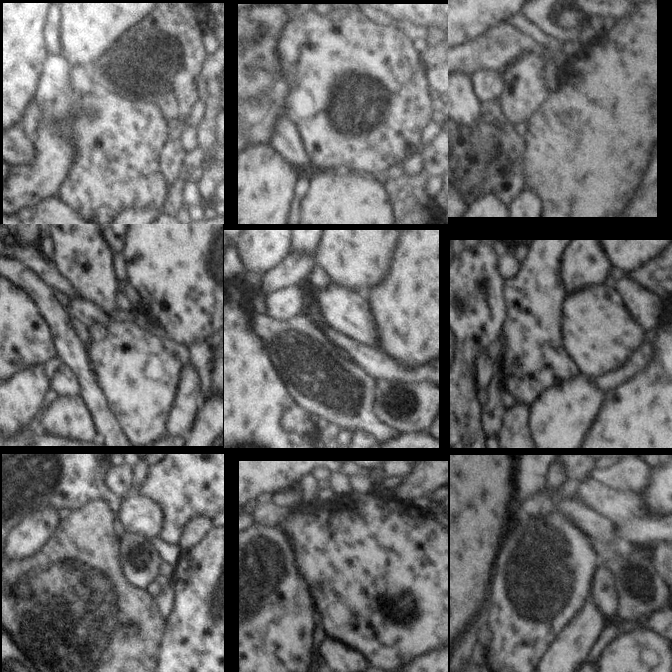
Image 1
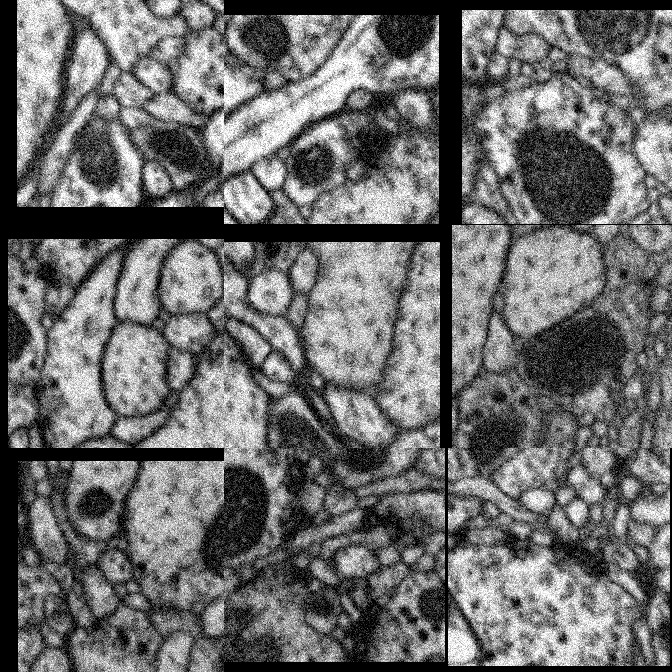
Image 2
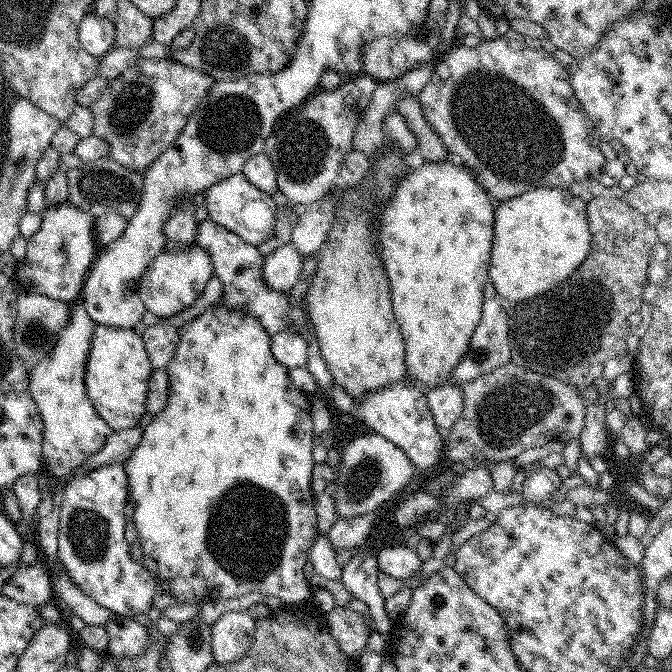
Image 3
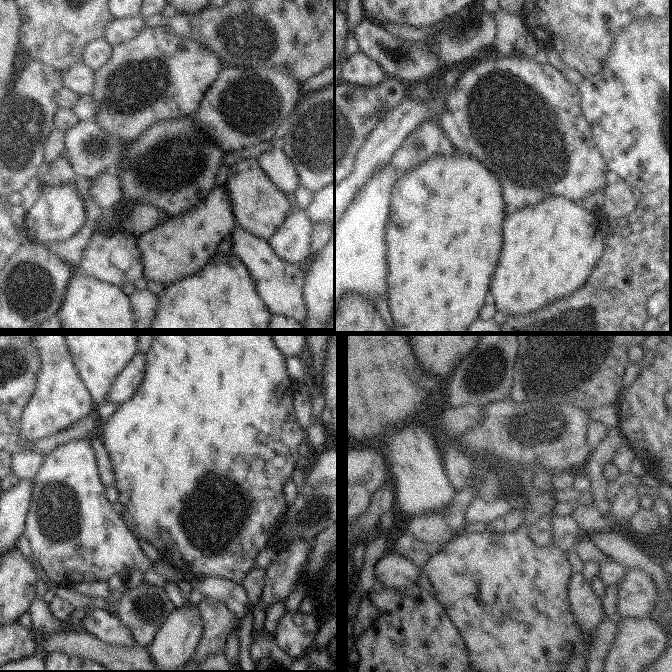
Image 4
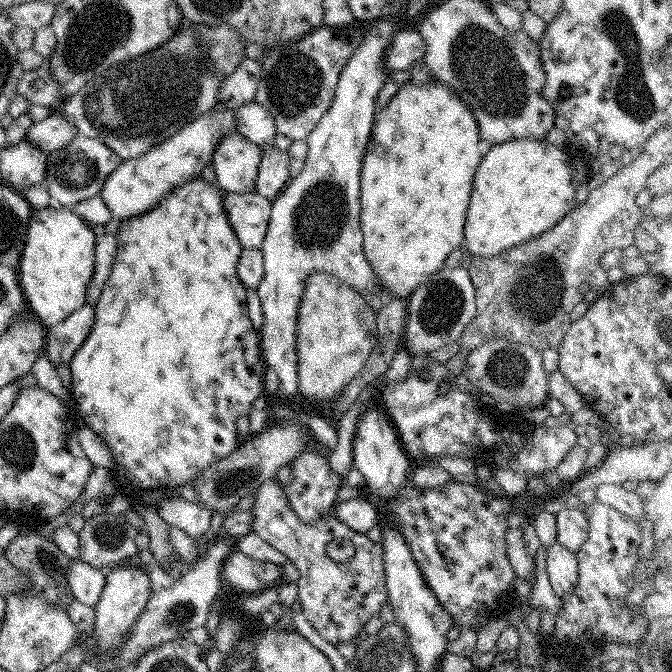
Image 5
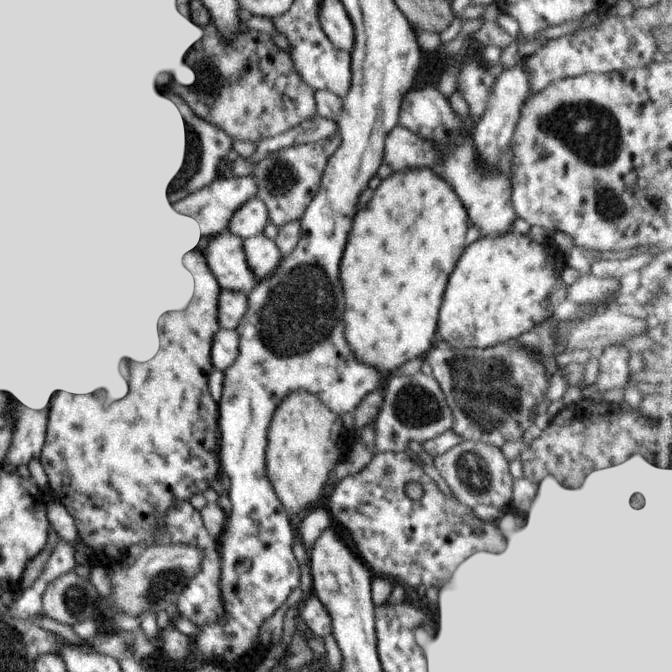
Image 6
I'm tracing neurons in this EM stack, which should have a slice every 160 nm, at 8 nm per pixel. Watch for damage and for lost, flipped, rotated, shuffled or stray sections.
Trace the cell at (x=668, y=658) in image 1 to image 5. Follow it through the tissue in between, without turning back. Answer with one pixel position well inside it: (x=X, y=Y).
(x=140, y=184)

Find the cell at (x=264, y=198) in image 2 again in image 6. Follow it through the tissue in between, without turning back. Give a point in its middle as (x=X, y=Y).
(x=225, y=254)

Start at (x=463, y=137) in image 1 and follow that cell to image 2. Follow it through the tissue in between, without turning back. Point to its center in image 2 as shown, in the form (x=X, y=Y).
(x=278, y=246)

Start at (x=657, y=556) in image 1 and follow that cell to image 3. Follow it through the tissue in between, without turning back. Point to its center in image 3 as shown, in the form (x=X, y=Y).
(x=238, y=264)

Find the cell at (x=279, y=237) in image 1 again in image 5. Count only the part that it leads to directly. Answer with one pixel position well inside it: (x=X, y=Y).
(x=274, y=174)

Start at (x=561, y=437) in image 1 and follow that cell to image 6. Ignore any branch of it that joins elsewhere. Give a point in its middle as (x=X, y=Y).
(x=11, y=511)

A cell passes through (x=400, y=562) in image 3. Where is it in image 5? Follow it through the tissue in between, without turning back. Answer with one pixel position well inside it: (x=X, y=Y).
(x=358, y=514)

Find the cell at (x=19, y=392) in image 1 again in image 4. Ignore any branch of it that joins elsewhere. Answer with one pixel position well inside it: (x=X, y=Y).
(x=11, y=592)

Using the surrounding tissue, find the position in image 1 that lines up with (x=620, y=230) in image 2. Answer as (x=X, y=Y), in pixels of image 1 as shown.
(x=409, y=159)

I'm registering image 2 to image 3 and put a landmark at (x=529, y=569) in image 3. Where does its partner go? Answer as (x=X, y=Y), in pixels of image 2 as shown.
(x=494, y=585)

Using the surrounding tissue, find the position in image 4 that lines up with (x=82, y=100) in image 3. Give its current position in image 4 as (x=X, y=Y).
(x=111, y=60)

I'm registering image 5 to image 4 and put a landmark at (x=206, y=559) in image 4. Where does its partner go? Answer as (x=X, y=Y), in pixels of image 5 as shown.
(x=170, y=497)

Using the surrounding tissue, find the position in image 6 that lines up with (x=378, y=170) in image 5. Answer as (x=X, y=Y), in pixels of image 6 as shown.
(x=363, y=266)

